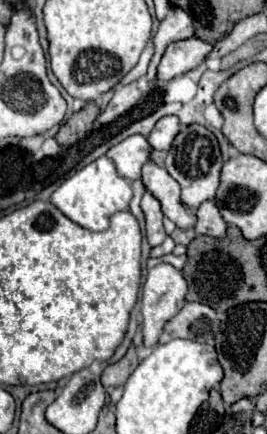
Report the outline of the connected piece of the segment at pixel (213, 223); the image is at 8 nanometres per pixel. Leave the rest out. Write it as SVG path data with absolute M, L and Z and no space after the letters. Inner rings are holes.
M204 202L200 208L198 208L198 222L196 222L196 232L198 234L208 234L208 236L214 236L214 238L224 238L226 236L226 228L228 224L224 222L220 210L216 208L214 202Z

